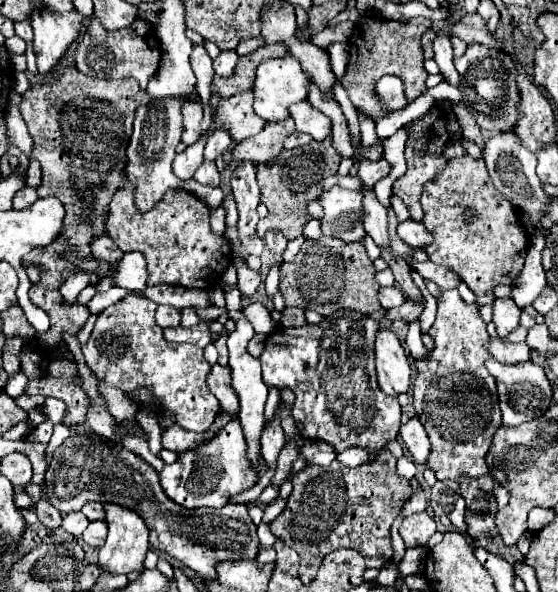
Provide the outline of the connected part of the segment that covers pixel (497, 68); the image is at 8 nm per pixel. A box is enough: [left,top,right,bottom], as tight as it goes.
[455,44,521,136]

